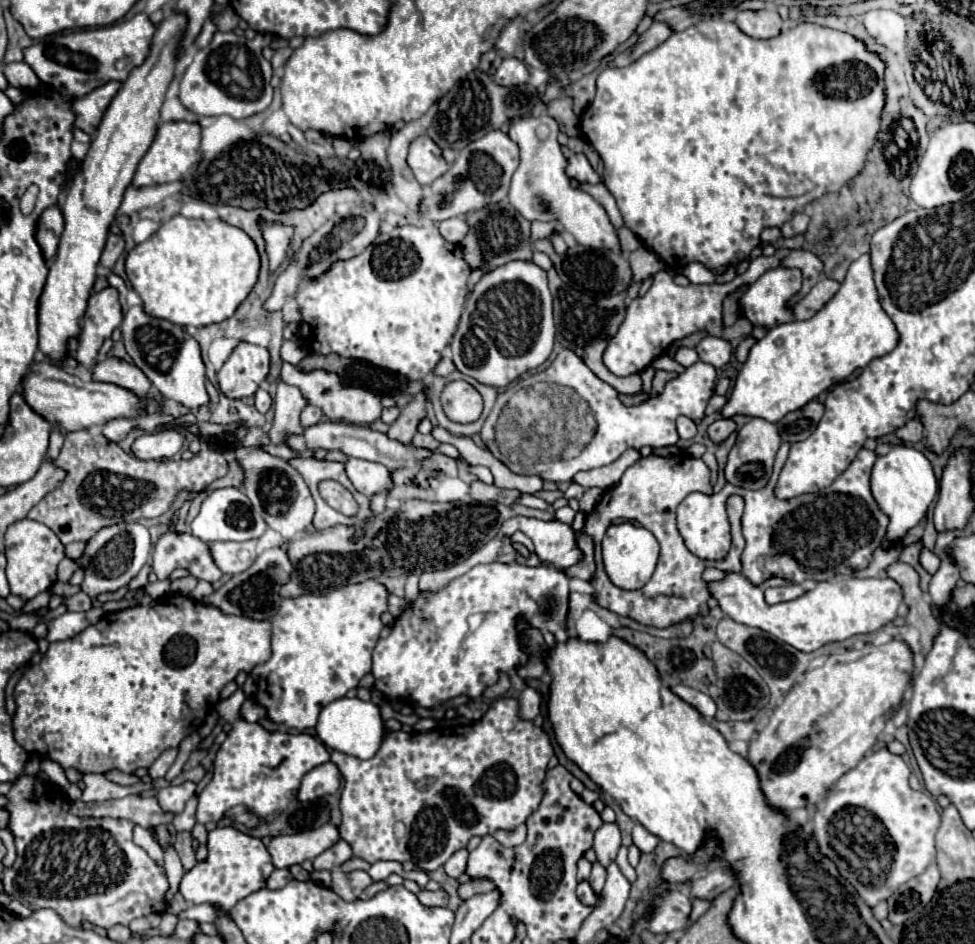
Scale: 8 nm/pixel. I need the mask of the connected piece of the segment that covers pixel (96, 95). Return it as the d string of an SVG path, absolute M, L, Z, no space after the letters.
M111 81L103 87L97 87L89 95L75 99L73 101L73 111L77 115L75 127L79 127L81 131L85 131L87 135L93 137L97 133L101 119L103 119L103 113L107 111L111 99L117 95L119 89L121 89L121 83Z

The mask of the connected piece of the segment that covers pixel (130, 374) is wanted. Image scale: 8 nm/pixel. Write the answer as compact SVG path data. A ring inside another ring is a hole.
M107 357L105 361L99 361L93 367L93 381L101 383L113 383L117 387L123 387L131 391L137 397L145 397L151 389L151 381L145 377L145 373L135 367L133 363L127 363L117 357Z

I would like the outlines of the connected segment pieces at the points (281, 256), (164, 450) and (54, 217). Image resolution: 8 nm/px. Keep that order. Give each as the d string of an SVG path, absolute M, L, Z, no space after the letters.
M259 221L259 229L265 241L265 251L269 257L269 275L285 261L285 253L293 243L293 233L295 229L291 225L283 223L269 223L269 221Z
M167 427L159 433L149 433L139 437L133 443L133 453L139 459L169 459L173 457L185 441L183 429L179 427Z
M49 207L41 219L39 219L39 233L37 233L37 241L43 249L43 255L45 255L45 261L51 265L57 248L59 245L59 239L63 233L63 227L65 227L65 221L63 221L63 213L59 207Z

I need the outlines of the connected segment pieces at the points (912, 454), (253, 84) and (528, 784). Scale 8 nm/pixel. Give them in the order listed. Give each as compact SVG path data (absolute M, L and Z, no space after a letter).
M893 445L891 451L887 455L877 457L873 465L871 491L879 509L891 519L885 539L887 543L895 543L895 541L901 541L903 535L923 519L929 505L937 497L939 483L935 479L929 459L921 451L907 445Z
M217 31L213 41L199 49L193 63L187 67L179 83L179 101L195 115L229 115L245 119L265 111L273 101L271 61L263 57L263 47L271 43L273 35L257 33L255 39L239 37L235 33Z
M501 697L497 699L489 711L485 713L485 717L473 725L455 725L451 727L439 727L439 731L429 731L429 733L405 733L405 731L391 731L389 735L385 735L383 745L379 747L379 751L375 753L375 757L361 761L357 757L345 755L341 751L333 751L331 753L331 761L339 767L339 771L343 773L345 785L341 791L341 813L343 813L343 823L339 825L341 837L351 845L353 855L359 859L365 859L367 863L375 863L375 861L411 861L417 869L423 871L435 871L441 865L445 865L445 861L457 851L463 849L467 845L467 841L473 835L493 835L495 831L513 831L517 825L521 825L533 811L537 811L541 799L543 799L543 781L545 781L545 773L547 773L547 763L553 757L553 745L549 735L537 727L533 721L525 721L519 717L519 707L517 707L517 699L511 697Z

